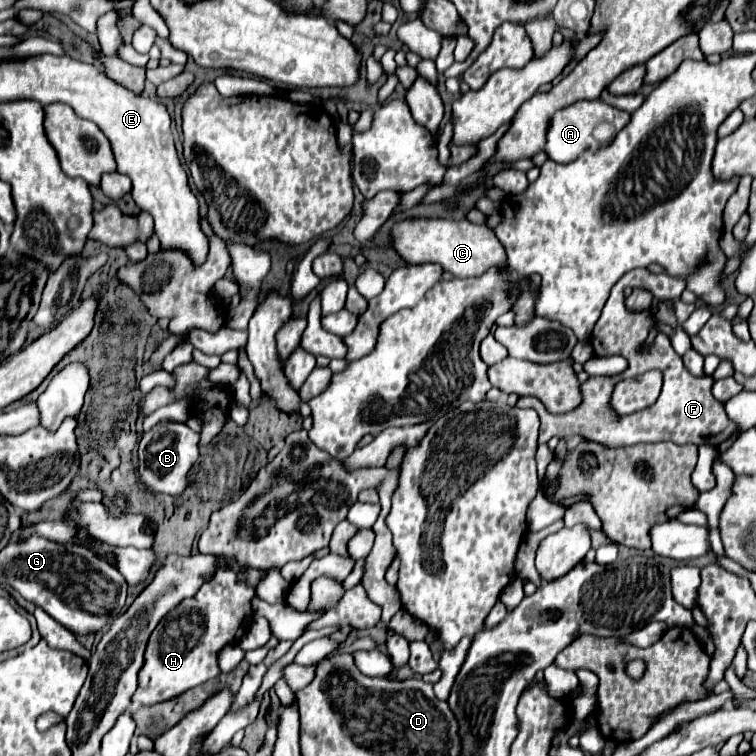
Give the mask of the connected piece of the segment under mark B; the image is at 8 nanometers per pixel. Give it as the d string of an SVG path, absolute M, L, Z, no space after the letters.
M158 423L142 435L138 447L138 471L140 481L154 493L182 495L188 487L188 471L198 461L198 433L184 423Z

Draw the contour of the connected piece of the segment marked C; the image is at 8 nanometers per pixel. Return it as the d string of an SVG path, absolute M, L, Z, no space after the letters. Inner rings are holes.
M410 219L394 225L394 247L406 263L440 263L448 273L458 279L480 277L490 267L506 267L506 251L498 241L494 229L488 225L476 225L468 219Z

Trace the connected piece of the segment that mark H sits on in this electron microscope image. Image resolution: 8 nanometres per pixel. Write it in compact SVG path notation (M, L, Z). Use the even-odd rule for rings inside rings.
M220 557L232 565L232 569L218 569L216 575L206 581L194 597L180 601L152 631L144 665L138 673L138 689L132 697L136 707L150 707L160 701L172 699L196 685L202 685L210 679L216 679L222 671L218 665L218 653L232 643L238 643L240 637L248 631L252 623L252 597L254 591L248 585L238 583L236 571L240 565L226 557Z

